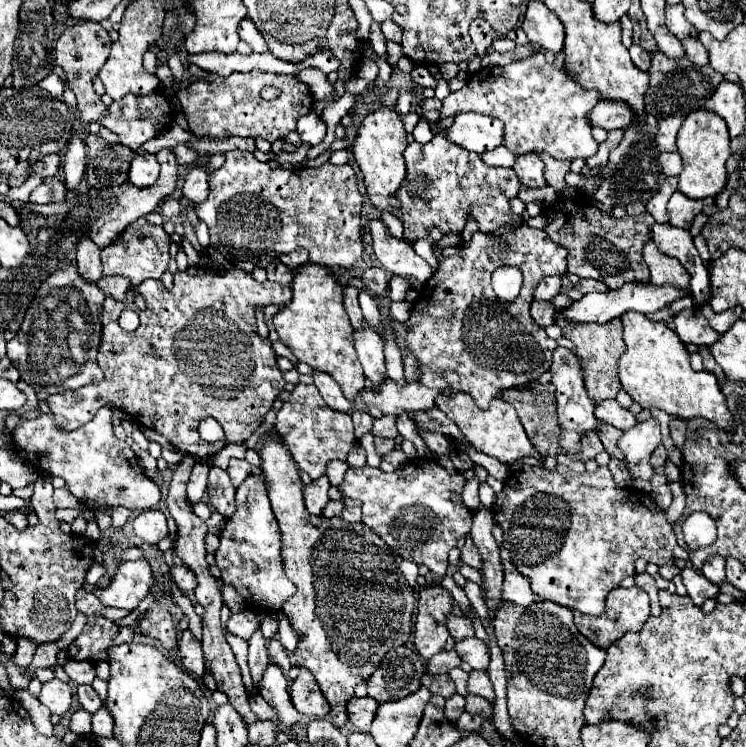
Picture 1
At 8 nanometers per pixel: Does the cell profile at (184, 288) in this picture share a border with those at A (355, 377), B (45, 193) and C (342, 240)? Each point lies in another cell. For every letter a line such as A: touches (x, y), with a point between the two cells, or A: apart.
A: touches (291, 297)
B: apart
C: touches (242, 269)

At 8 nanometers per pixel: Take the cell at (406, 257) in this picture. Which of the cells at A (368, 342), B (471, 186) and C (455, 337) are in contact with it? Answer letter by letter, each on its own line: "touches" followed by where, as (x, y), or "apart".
A: apart
B: touches (407, 241)
C: touches (428, 278)

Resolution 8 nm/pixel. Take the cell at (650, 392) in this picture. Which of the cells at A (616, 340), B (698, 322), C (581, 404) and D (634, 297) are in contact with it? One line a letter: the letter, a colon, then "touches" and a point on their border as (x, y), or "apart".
A: touches (621, 353)
B: touches (679, 337)
C: apart
D: touches (633, 311)

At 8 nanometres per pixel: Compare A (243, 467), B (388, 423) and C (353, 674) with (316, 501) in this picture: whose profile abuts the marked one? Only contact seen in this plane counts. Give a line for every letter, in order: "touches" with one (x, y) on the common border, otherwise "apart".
A: apart
B: apart
C: touches (304, 503)

